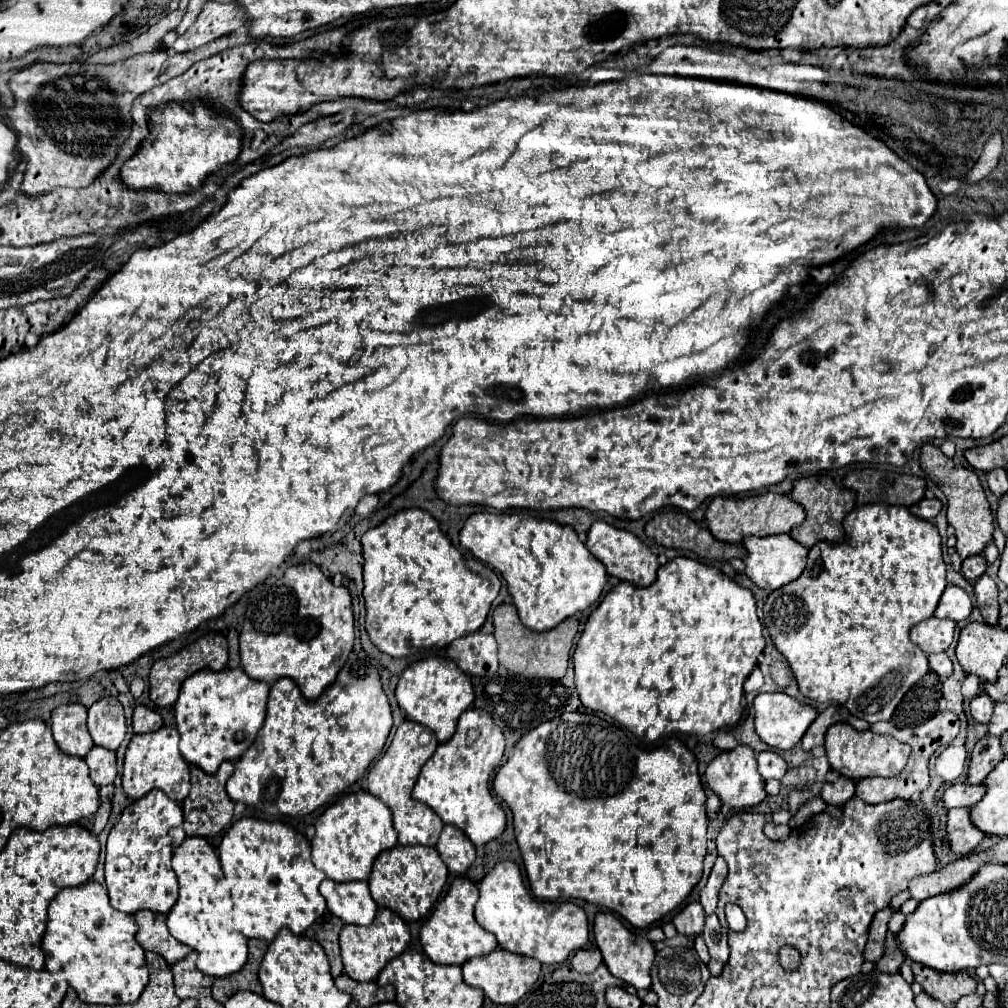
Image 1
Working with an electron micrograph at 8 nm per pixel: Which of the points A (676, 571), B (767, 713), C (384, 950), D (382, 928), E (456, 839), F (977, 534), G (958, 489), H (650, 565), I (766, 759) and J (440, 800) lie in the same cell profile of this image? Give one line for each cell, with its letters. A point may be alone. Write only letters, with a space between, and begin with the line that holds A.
A
B
C D
E
F G
H
I
J

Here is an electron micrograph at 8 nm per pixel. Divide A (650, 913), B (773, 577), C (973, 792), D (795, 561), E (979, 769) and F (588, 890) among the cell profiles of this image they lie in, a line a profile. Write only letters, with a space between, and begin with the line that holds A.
A F
B D
C
E

